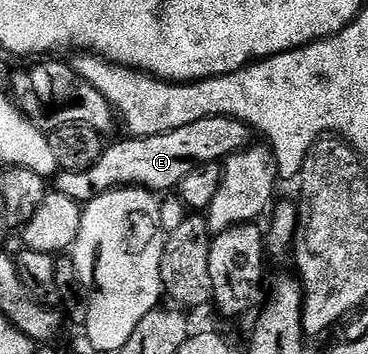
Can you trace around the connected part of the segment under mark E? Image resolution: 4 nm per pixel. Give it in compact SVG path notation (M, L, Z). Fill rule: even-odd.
M212 116L200 122L193 122L179 130L169 131L167 134L128 137L115 144L110 143L100 156L95 166L85 171L60 171L55 182L71 182L67 198L74 198L77 203L86 204L103 193L112 192L117 188L141 187L155 194L163 194L176 189L187 174L199 166L220 163L231 153L239 152L250 145L252 129L241 120L229 119L226 116ZM71 192L89 192L71 194Z

